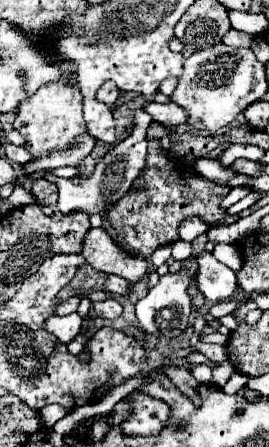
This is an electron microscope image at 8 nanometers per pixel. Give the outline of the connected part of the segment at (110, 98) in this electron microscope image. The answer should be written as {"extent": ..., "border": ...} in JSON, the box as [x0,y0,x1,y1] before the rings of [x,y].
{"extent":[97,82,121,106],"border":[[[105,82],[105,84],[97,90],[97,100],[103,102],[103,104],[107,104],[107,106],[113,106],[119,96],[121,96],[121,92],[117,90],[117,84],[115,84],[115,82]]]}

